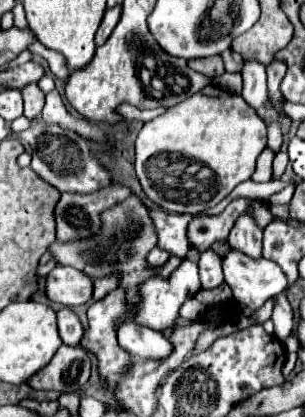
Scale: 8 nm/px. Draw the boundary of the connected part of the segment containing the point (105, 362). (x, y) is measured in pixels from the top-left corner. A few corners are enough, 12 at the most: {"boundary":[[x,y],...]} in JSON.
{"boundary":[[111,291],[87,311],[81,345],[97,355],[101,379],[121,375],[131,357],[115,335],[127,301]]}

